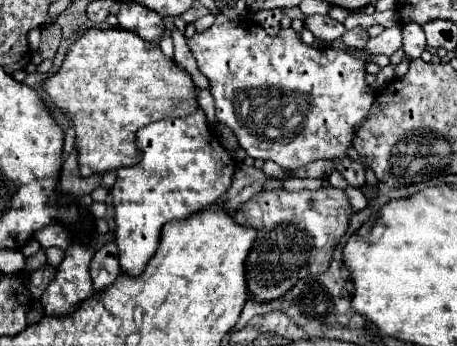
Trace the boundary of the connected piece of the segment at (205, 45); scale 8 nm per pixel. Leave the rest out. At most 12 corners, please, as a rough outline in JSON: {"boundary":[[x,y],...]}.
{"boundary":[[216,17],[188,41],[254,159],[342,159],[366,61]]}

